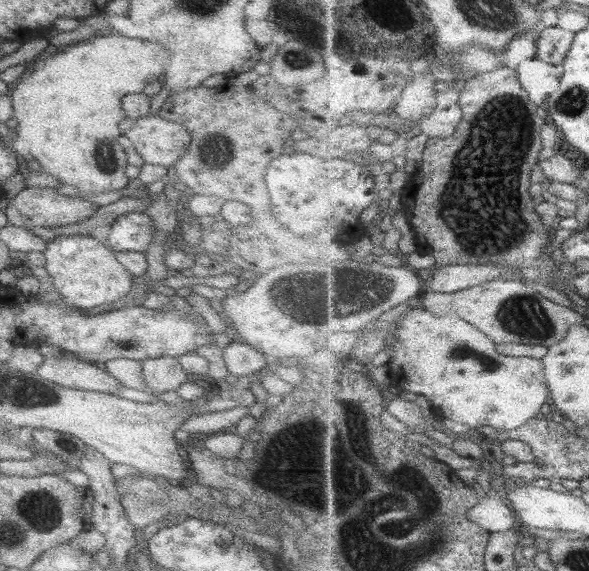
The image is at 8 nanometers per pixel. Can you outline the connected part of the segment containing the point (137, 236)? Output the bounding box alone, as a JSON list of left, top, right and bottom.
[104,212,154,253]

